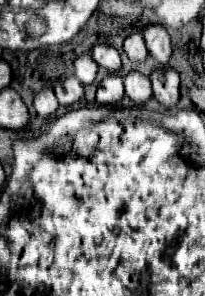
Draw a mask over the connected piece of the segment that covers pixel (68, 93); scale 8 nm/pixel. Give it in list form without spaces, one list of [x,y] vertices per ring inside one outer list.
[[[68,76],[60,82],[56,82],[54,92],[56,92],[56,98],[62,106],[72,106],[72,104],[84,100],[84,88],[74,76]]]

